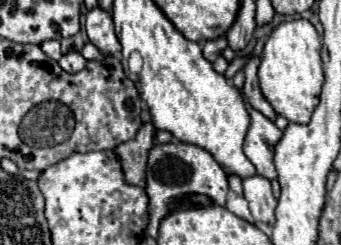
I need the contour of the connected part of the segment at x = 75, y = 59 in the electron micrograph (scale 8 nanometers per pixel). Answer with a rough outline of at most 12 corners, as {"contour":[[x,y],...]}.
{"contour":[[68,52],[60,58],[60,68],[74,74],[86,66],[80,52]]}

